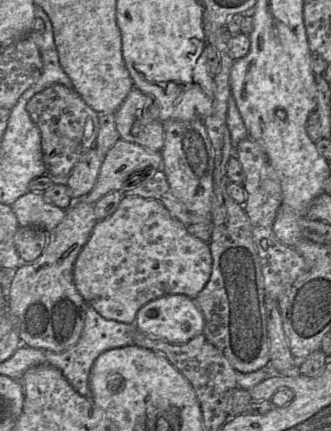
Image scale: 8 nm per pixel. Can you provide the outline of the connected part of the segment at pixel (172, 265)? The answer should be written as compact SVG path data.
M124 196L119 202L117 209L107 218L97 221L92 232L76 257L73 267L73 280L76 289L84 301L93 307L103 318L115 320L122 323L133 324L138 310L149 301L170 294L182 294L195 299L198 293L207 283L212 270L212 256L208 244L190 234L185 226L178 220L171 217L165 206L153 198L140 196Z

